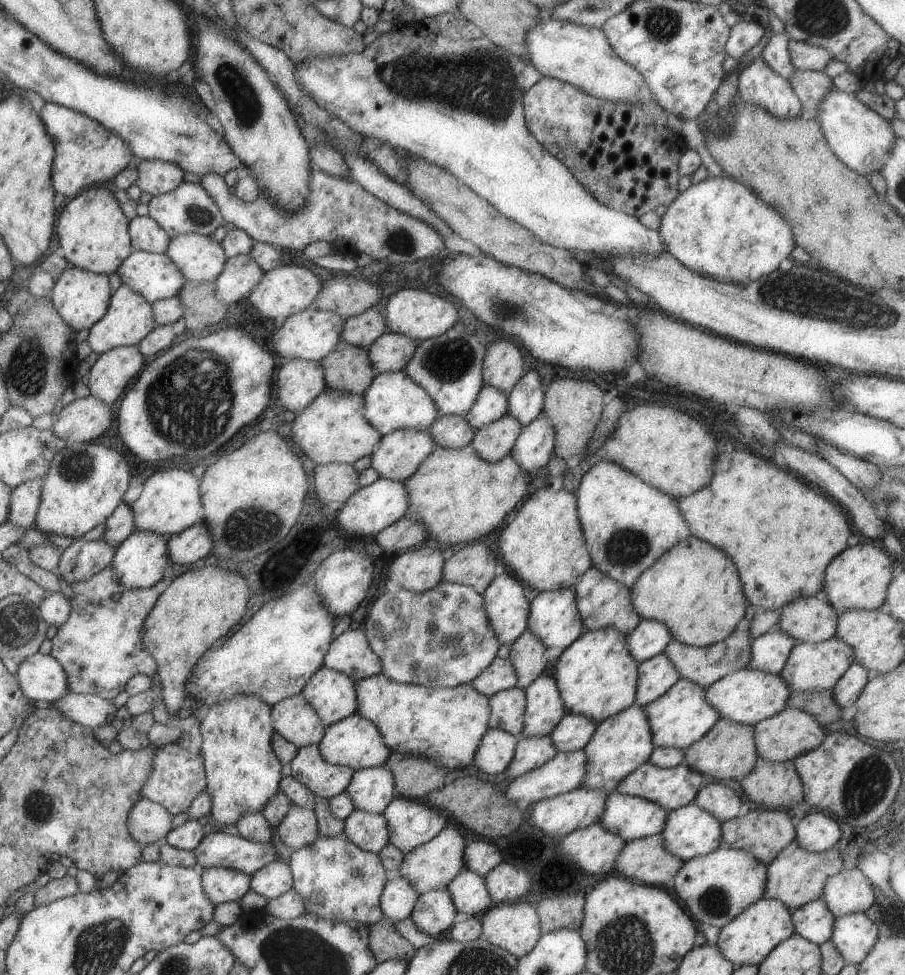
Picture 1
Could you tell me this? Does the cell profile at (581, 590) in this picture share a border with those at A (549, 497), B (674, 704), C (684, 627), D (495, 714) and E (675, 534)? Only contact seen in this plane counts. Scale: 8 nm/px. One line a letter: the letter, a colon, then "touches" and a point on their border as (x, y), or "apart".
A: touches (580, 575)
B: apart
C: touches (631, 605)
D: apart
E: touches (610, 577)

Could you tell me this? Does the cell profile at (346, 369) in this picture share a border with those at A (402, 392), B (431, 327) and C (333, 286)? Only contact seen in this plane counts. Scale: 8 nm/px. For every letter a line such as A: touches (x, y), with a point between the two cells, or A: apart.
A: touches (369, 383)
B: apart
C: apart

